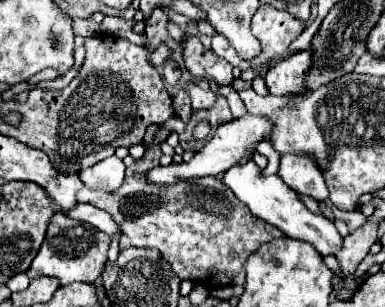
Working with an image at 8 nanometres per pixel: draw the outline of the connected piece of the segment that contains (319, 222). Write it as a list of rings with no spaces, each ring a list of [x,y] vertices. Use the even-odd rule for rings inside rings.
[[[253,160],[245,162],[245,164],[237,164],[235,168],[227,170],[225,176],[223,176],[223,182],[235,192],[235,196],[249,206],[249,210],[253,214],[257,214],[257,218],[277,226],[281,232],[285,232],[285,236],[289,238],[295,238],[295,240],[303,240],[303,242],[309,242],[315,246],[315,250],[321,254],[321,256],[329,256],[329,254],[335,254],[337,250],[343,248],[343,238],[341,234],[337,232],[335,224],[321,216],[321,214],[313,214],[299,198],[297,194],[291,190],[291,188],[285,188],[285,182],[279,180],[277,176],[261,176],[261,170],[259,166],[255,166]]]

